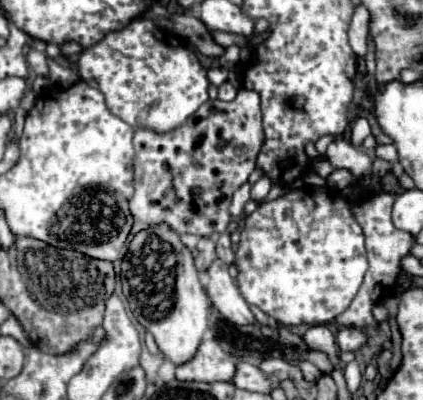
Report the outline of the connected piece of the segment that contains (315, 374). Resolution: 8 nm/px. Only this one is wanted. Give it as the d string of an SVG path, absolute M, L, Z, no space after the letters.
M291 361L291 363L295 363L295 365L299 365L299 367L301 367L301 371L307 381L316 382L321 376L320 370L308 361Z

